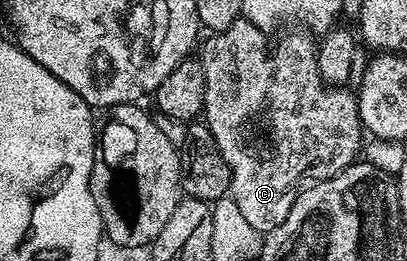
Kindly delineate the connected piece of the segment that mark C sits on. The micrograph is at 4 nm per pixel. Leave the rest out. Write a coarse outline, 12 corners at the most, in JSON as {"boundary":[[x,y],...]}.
{"boundary":[[242,18],[200,45],[203,120],[262,234],[360,157],[314,39]]}

